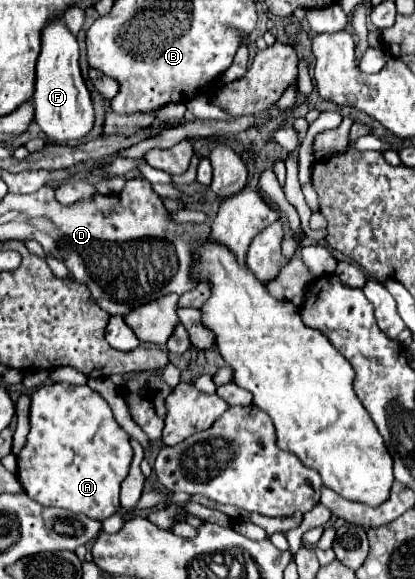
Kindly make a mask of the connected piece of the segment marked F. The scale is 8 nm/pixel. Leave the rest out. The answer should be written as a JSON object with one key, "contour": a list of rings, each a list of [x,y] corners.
{"contour":[[[62,19],[50,23],[42,31],[42,51],[36,65],[36,89],[34,89],[34,121],[46,135],[48,143],[68,143],[84,139],[94,125],[94,105],[90,91],[82,79],[78,65],[76,37],[66,31]]]}

